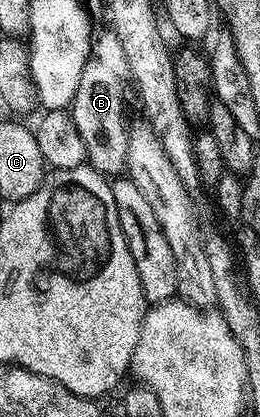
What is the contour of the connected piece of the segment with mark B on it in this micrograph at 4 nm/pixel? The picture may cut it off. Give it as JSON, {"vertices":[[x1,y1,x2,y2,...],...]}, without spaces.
{"vertices":[[108,41,108,43,101,44,100,47,98,44,94,48,93,55,94,57,88,59,85,69,81,73,81,81,77,85,77,93,75,99,71,102,69,114,73,125,77,127,78,133,83,138,86,162,100,175,115,177,122,172,119,171,122,167,124,170,127,163,127,148,129,146,129,138,127,139,127,87,129,91,129,72,125,53,117,42]]}

